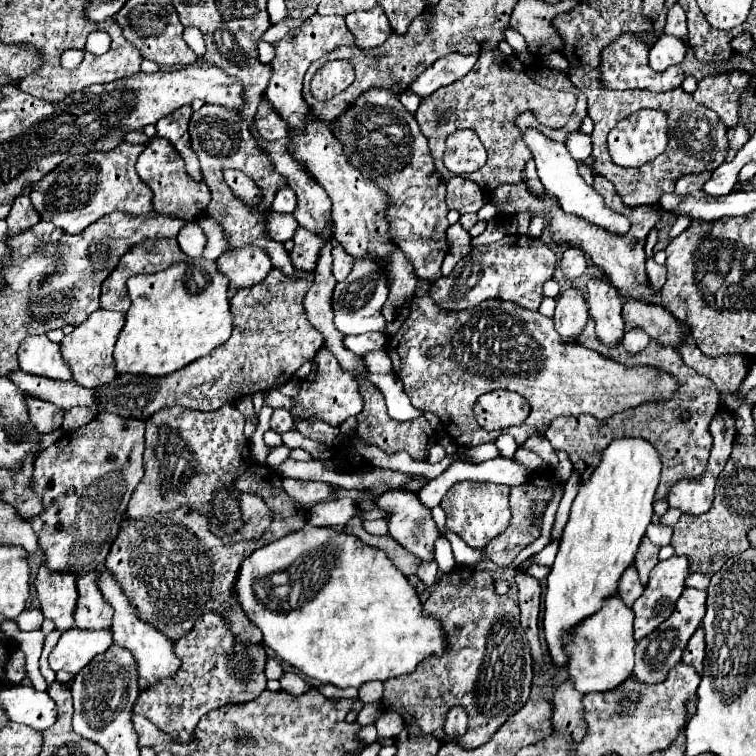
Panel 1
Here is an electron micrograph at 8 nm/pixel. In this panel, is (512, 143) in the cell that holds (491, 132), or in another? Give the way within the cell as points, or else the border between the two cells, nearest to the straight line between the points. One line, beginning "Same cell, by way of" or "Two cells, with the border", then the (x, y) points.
Same cell, by way of (501, 139)

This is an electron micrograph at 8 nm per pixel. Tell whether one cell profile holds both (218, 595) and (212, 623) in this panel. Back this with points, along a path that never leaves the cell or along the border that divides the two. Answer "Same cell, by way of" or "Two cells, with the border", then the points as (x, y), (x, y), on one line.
Two cells, with the border (177, 641), (178, 638), (185, 637), (185, 635), (191, 632), (193, 625), (201, 615), (215, 612), (223, 618), (235, 639), (239, 643), (246, 645)

